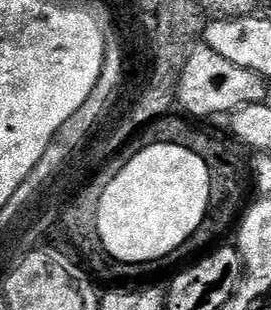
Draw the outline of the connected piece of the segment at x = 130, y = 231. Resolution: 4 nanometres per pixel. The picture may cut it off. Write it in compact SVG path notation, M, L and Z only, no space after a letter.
M155 144L139 152L139 156L135 156L135 160L131 160L131 164L127 164L111 184L107 184L103 200L99 200L99 236L103 240L103 248L107 248L109 255L120 262L136 266L160 263L162 258L186 242L199 224L203 224L203 216L212 197L209 165L199 155L175 144Z

